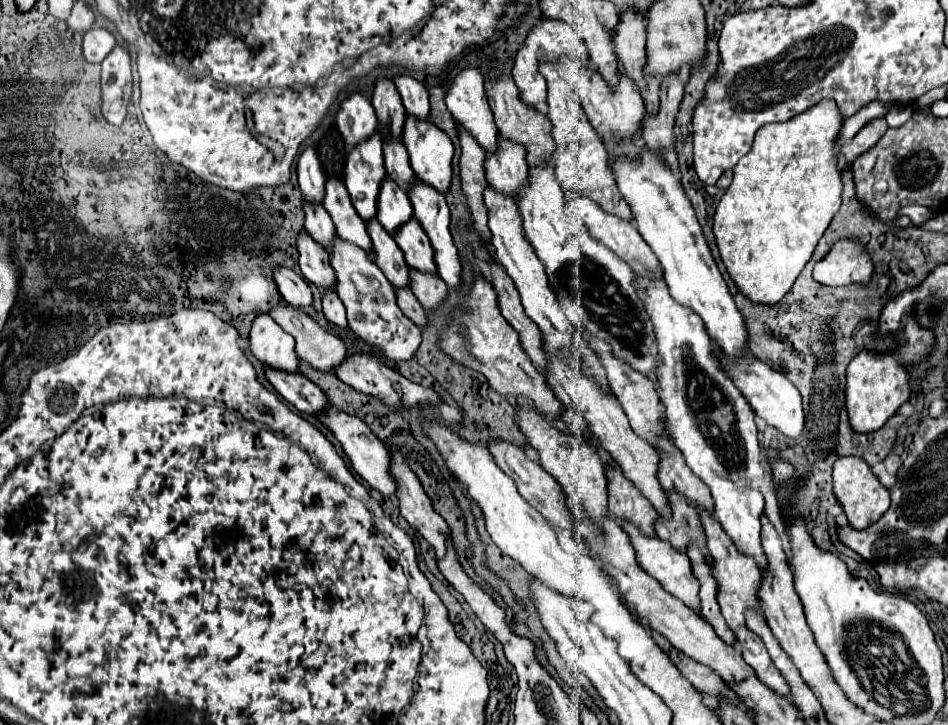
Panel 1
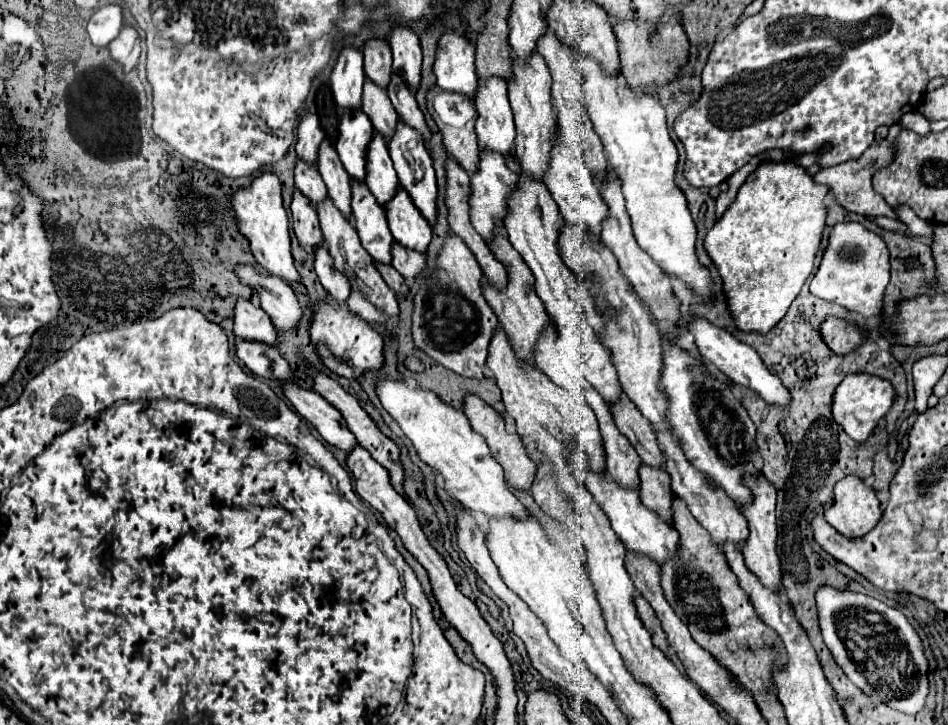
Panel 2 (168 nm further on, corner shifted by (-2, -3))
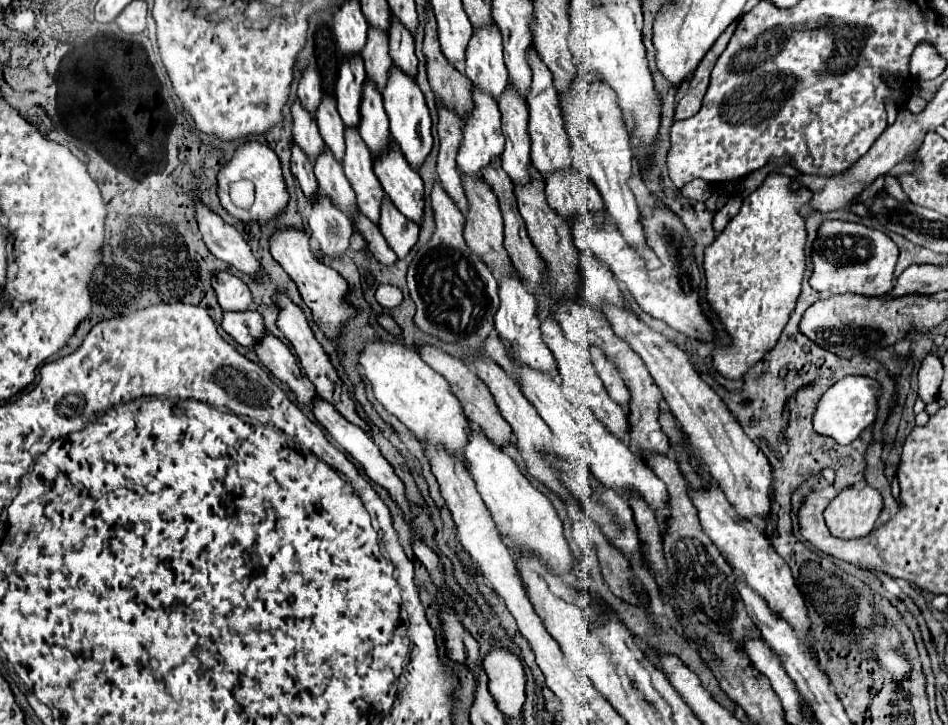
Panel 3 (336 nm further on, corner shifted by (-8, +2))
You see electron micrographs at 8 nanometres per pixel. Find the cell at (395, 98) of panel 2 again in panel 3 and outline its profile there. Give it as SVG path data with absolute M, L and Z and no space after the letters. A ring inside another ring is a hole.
M391 15L391 29L389 29L389 55L393 65L403 69L409 75L417 75L417 57L411 31L399 23L395 15Z

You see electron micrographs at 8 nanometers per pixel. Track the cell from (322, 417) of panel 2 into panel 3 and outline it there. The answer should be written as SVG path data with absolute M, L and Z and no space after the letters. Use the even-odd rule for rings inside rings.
M267 331L255 343L253 351L259 357L261 365L265 365L277 379L285 381L301 403L311 405L311 397L315 397L317 391L315 391L313 383L305 375L301 375L293 353L289 351L289 347L281 339L277 339L275 335L271 335Z

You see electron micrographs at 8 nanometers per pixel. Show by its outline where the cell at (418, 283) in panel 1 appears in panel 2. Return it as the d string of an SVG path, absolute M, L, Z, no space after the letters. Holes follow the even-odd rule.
M399 244L393 246L393 262L391 264L405 280L415 280L427 268L427 260L423 254L411 252Z

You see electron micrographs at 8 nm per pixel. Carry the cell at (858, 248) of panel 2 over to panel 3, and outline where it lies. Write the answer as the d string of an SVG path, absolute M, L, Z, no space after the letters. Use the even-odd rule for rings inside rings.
M827 219L817 231L811 247L813 273L809 285L821 295L859 293L865 297L883 297L893 287L893 269L899 257L897 245L881 231L861 223Z

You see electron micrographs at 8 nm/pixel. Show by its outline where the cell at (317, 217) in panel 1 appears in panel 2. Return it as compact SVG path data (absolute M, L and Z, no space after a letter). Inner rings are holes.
M297 160L297 166L295 166L295 186L299 192L303 192L303 196L309 198L309 204L313 208L317 208L325 198L329 198L317 168L307 166L301 160Z

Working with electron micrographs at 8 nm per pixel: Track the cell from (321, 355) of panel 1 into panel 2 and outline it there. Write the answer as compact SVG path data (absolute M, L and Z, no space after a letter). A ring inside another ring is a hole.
M237 266L235 272L243 280L243 284L249 284L259 292L261 308L269 314L271 322L279 332L289 332L299 328L299 322L303 318L303 308L291 286L287 286L277 276L257 274L253 266Z

